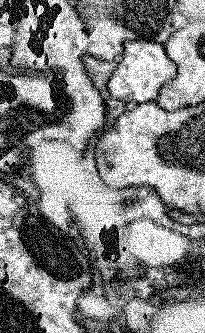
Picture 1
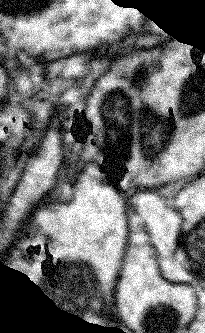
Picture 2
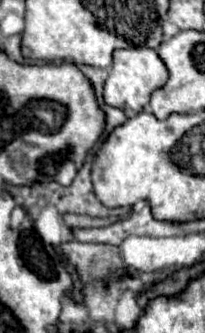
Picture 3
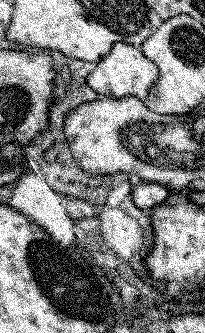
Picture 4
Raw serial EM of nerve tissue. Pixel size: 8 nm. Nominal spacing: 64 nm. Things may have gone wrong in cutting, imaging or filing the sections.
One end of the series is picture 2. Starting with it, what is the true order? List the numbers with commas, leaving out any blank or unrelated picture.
2, 3, 1, 4

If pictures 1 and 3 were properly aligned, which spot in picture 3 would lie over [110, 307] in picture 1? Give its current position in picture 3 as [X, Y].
[102, 319]

